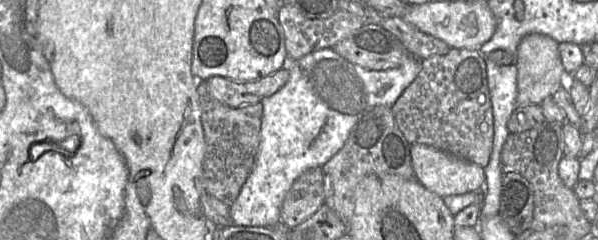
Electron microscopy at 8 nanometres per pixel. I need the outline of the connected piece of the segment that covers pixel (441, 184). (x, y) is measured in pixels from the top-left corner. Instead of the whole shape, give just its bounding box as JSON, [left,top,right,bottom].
[410,143,485,197]

